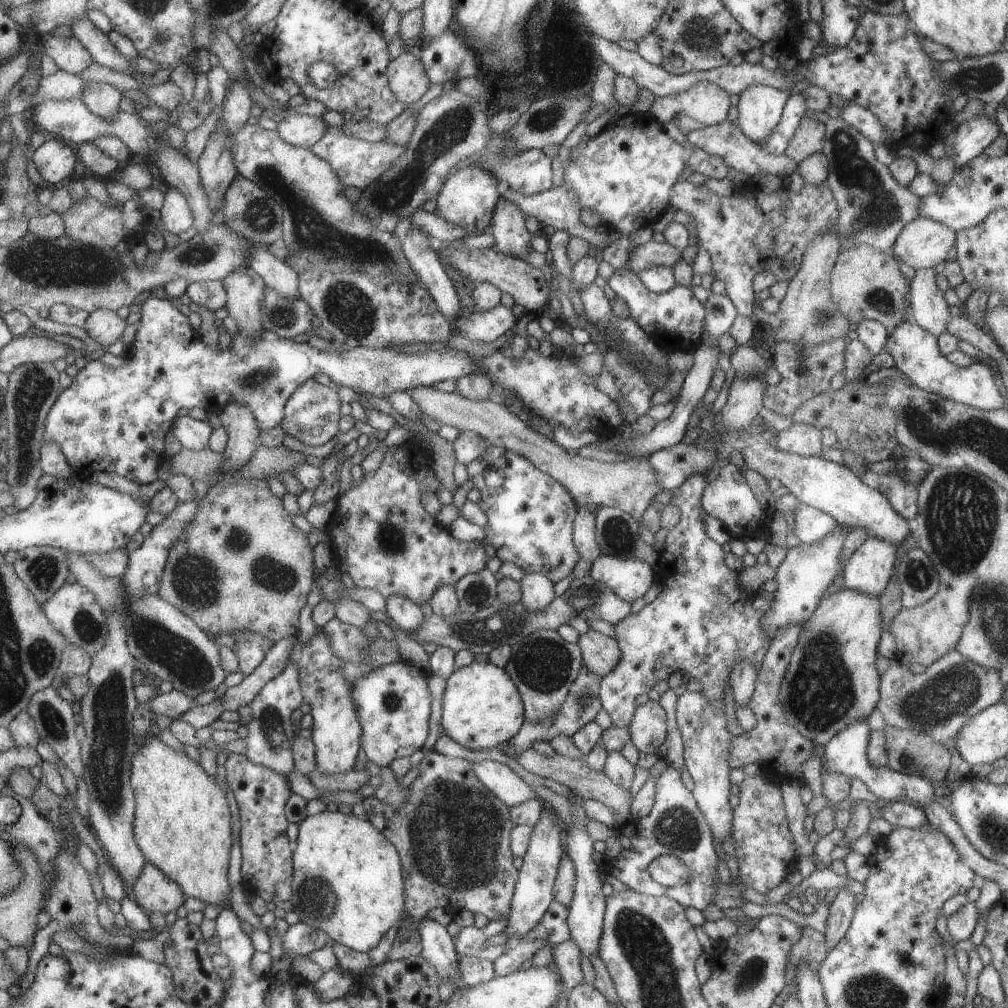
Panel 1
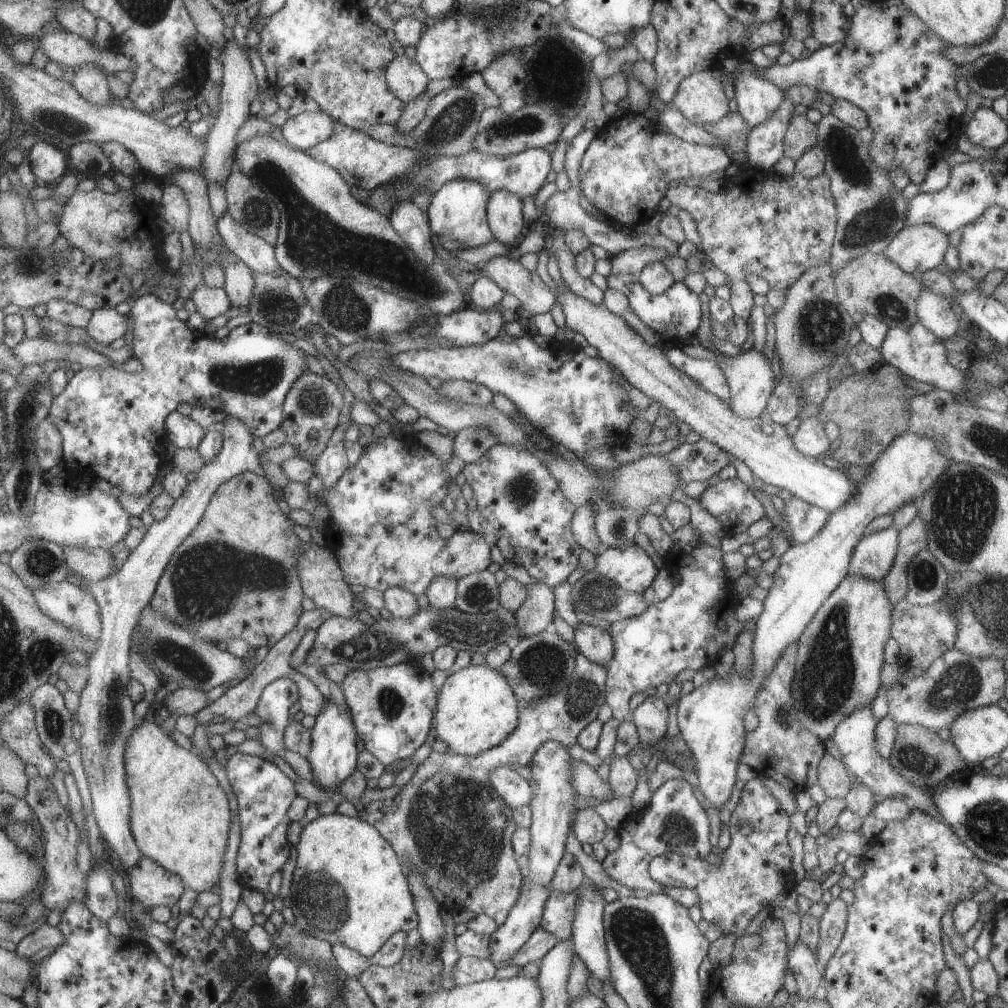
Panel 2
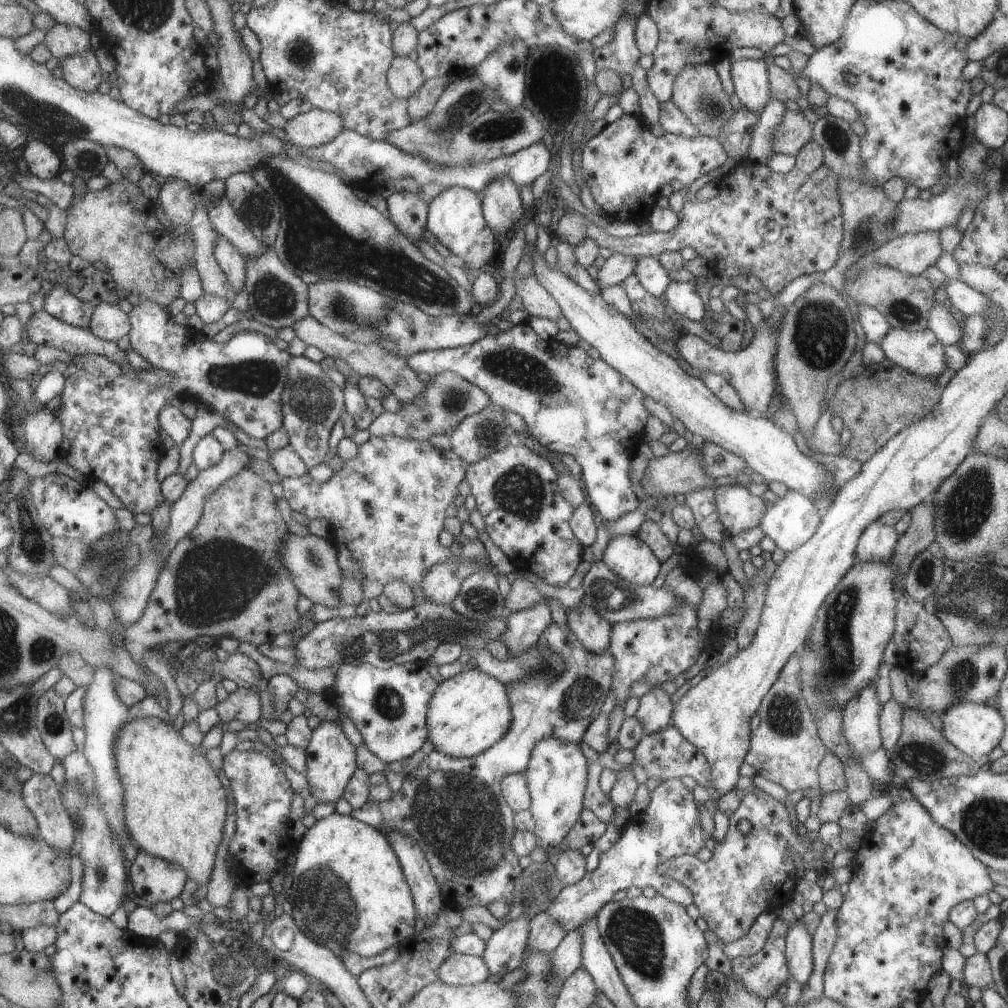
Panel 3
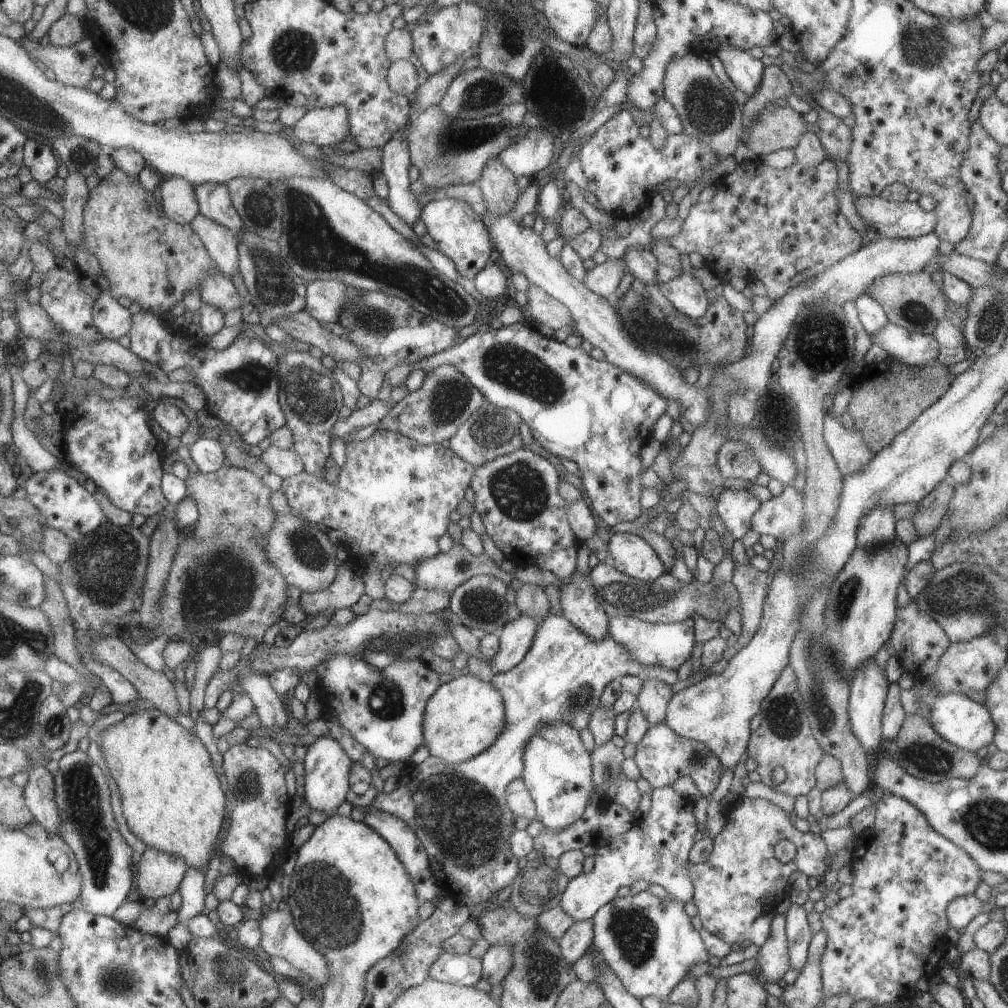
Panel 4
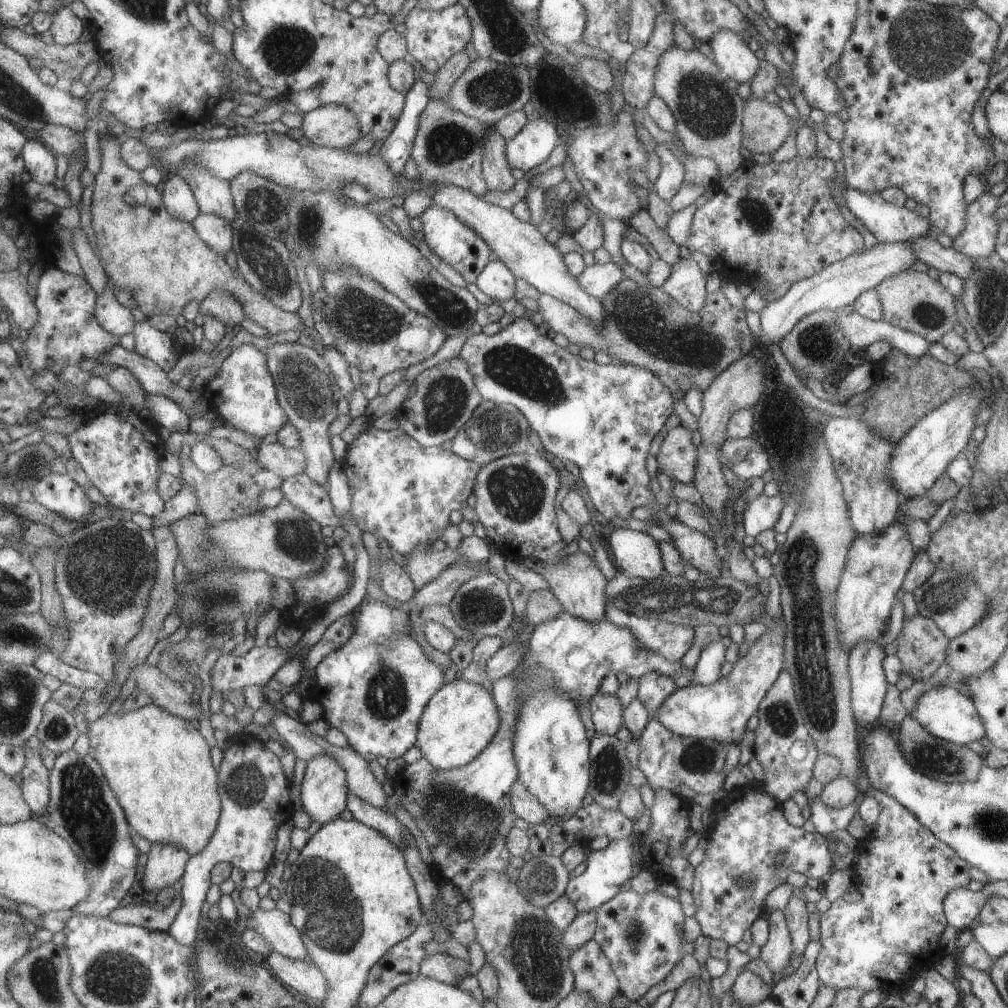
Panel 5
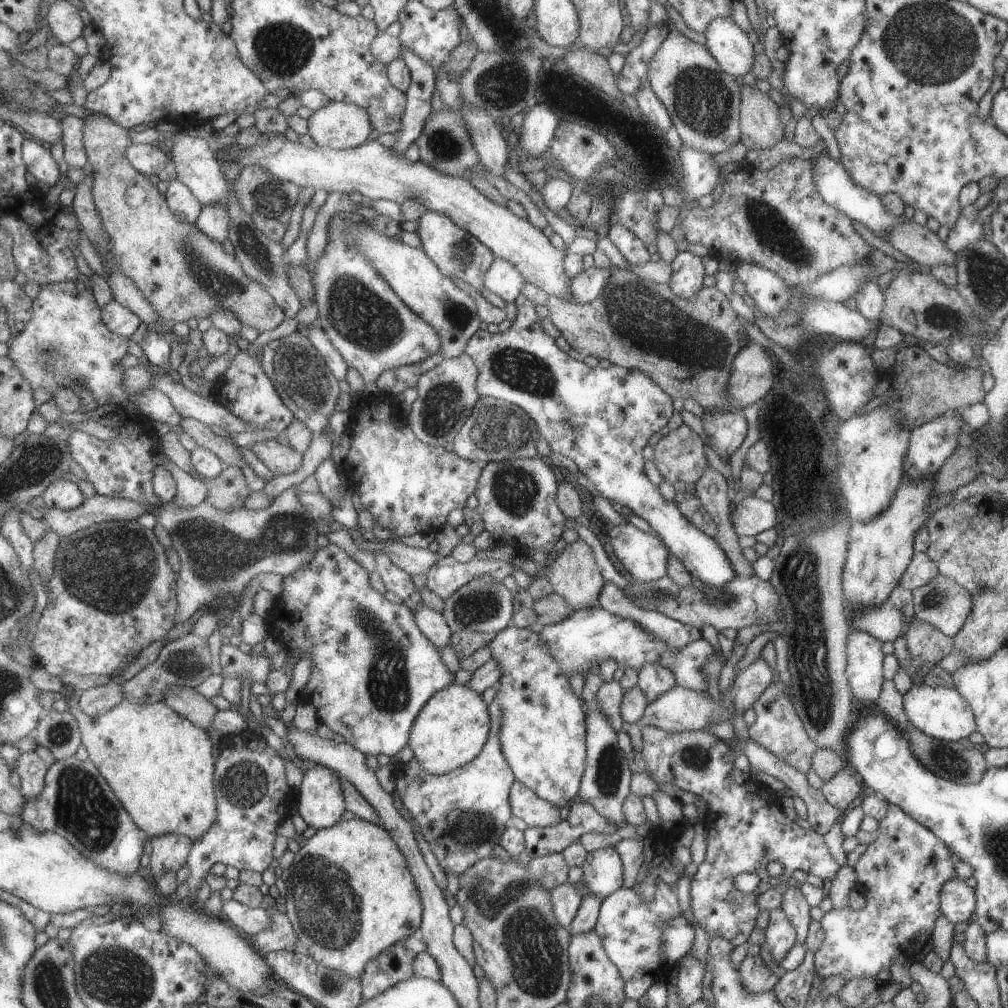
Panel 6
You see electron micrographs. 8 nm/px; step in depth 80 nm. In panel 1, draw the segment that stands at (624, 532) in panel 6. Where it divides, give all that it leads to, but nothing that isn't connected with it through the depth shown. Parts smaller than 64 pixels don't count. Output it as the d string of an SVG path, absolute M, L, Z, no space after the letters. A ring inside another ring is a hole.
M599 553L592 560L590 577L611 589L617 597L630 604L643 597L653 581L656 568L636 558Z

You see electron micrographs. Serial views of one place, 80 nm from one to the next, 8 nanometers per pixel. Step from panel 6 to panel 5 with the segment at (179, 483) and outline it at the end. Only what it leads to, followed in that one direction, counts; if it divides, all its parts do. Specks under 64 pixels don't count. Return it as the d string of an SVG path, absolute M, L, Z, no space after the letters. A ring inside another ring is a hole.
M181 481L179 492L163 503L163 512L151 517L153 527L168 527L171 522L194 513L197 510L198 502L191 487Z

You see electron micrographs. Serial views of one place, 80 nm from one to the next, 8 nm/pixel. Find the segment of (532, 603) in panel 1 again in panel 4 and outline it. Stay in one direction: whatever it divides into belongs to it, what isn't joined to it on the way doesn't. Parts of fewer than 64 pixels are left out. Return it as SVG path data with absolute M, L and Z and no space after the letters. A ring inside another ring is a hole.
M519 615L513 621L508 621L497 632L500 643L495 656L490 660L490 670L493 674L511 670L527 654L536 626L542 621L538 617Z

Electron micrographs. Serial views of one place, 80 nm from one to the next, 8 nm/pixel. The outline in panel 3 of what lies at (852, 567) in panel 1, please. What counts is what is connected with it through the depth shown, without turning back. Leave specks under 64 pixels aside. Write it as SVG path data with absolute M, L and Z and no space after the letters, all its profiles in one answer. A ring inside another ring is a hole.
M879 519L874 520L857 540L855 561L889 560L891 562L897 540L898 535L893 527L883 526Z

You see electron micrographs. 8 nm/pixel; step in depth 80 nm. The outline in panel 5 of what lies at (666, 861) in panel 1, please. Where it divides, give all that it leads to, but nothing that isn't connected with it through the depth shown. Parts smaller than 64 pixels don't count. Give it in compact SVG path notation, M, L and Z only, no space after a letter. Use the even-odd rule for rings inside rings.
M746 787L736 790L737 796L723 802L727 808L724 817L718 817L713 827L705 833L706 849L702 861L694 868L692 885L689 890L695 913L693 918L699 927L701 935L710 939L725 941L728 945L735 946L739 940L747 940L748 928L759 916L764 905L765 895L777 885L783 884L790 872L803 873L806 878L821 878L826 872L831 872L831 855L828 851L826 838L819 833L808 833L801 827L792 826L783 817L780 803L767 792L762 793L755 788ZM784 851L784 859L776 872L773 872L775 854ZM739 875L746 876L753 885L749 888L739 889L735 885L735 878Z

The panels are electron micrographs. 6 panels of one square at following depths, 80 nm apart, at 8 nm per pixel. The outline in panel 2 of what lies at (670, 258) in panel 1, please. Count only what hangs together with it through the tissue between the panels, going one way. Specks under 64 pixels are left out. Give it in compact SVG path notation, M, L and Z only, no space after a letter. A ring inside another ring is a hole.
M649 246L631 248L609 258L610 274L638 274L643 270L643 266L663 262L665 256L669 256L669 252L663 248L649 248Z

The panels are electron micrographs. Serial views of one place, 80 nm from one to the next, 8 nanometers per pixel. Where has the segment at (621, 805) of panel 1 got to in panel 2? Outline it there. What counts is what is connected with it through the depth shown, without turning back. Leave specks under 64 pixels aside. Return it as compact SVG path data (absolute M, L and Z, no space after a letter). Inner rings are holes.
M575 760L571 766L571 786L578 796L587 800L591 797L601 801L614 799L609 782L603 781L594 768L582 761Z

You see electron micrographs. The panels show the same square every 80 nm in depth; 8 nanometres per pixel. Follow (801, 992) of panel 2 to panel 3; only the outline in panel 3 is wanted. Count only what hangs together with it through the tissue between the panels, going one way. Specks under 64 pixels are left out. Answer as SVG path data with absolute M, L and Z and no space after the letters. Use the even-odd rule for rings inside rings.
M799 918L786 930L784 956L789 977L799 986L805 986L813 970L812 936L805 932L805 926Z

